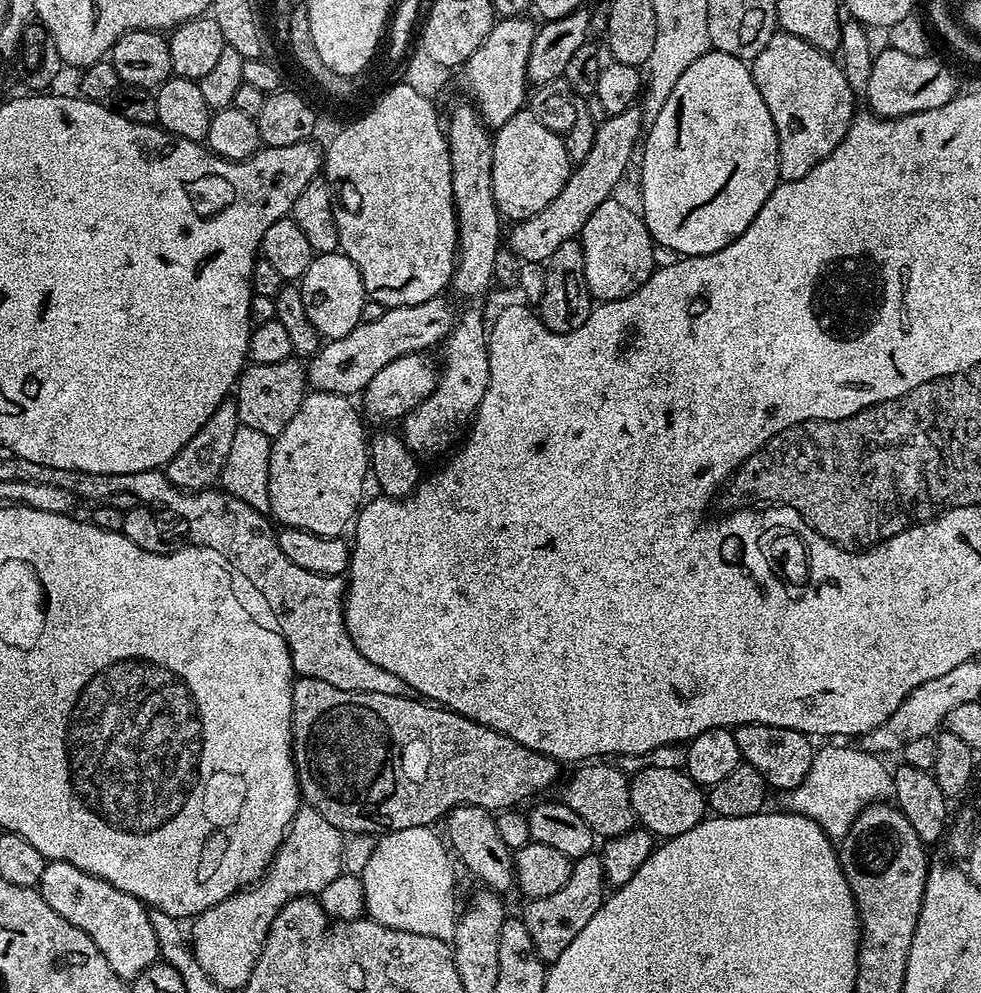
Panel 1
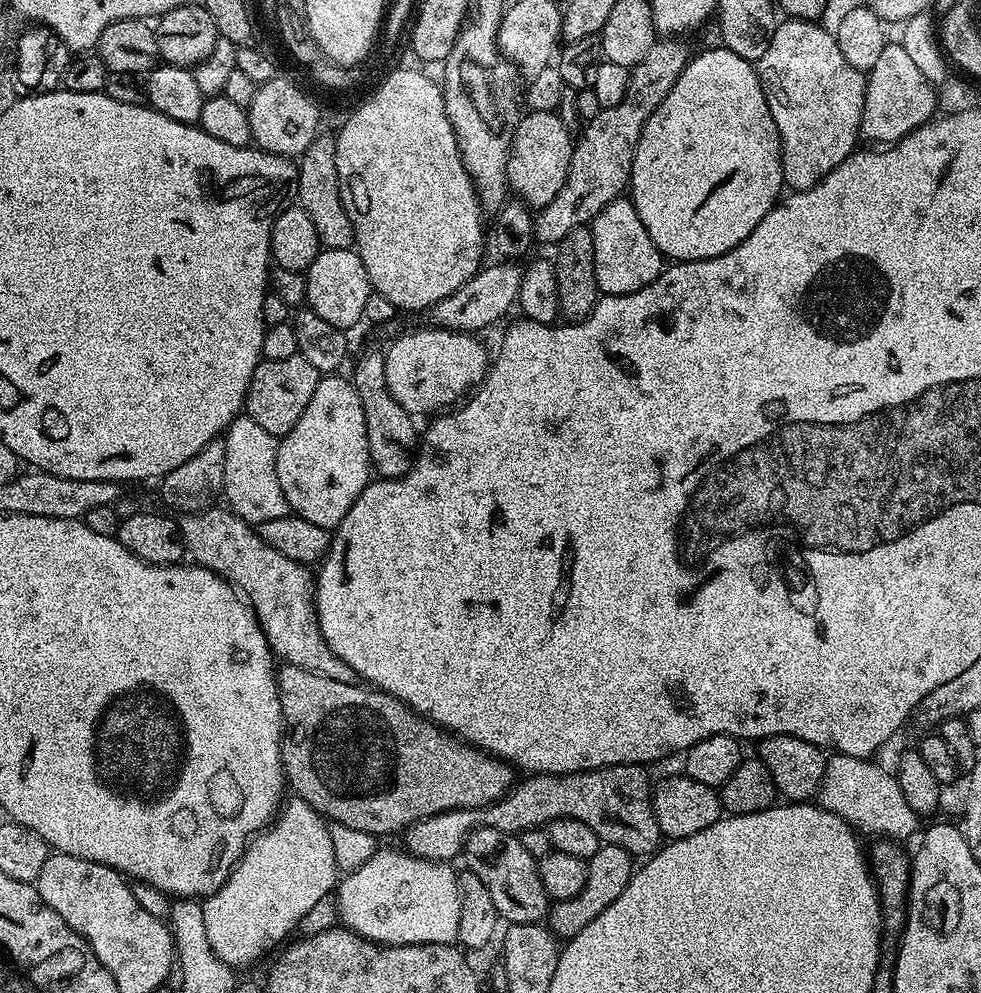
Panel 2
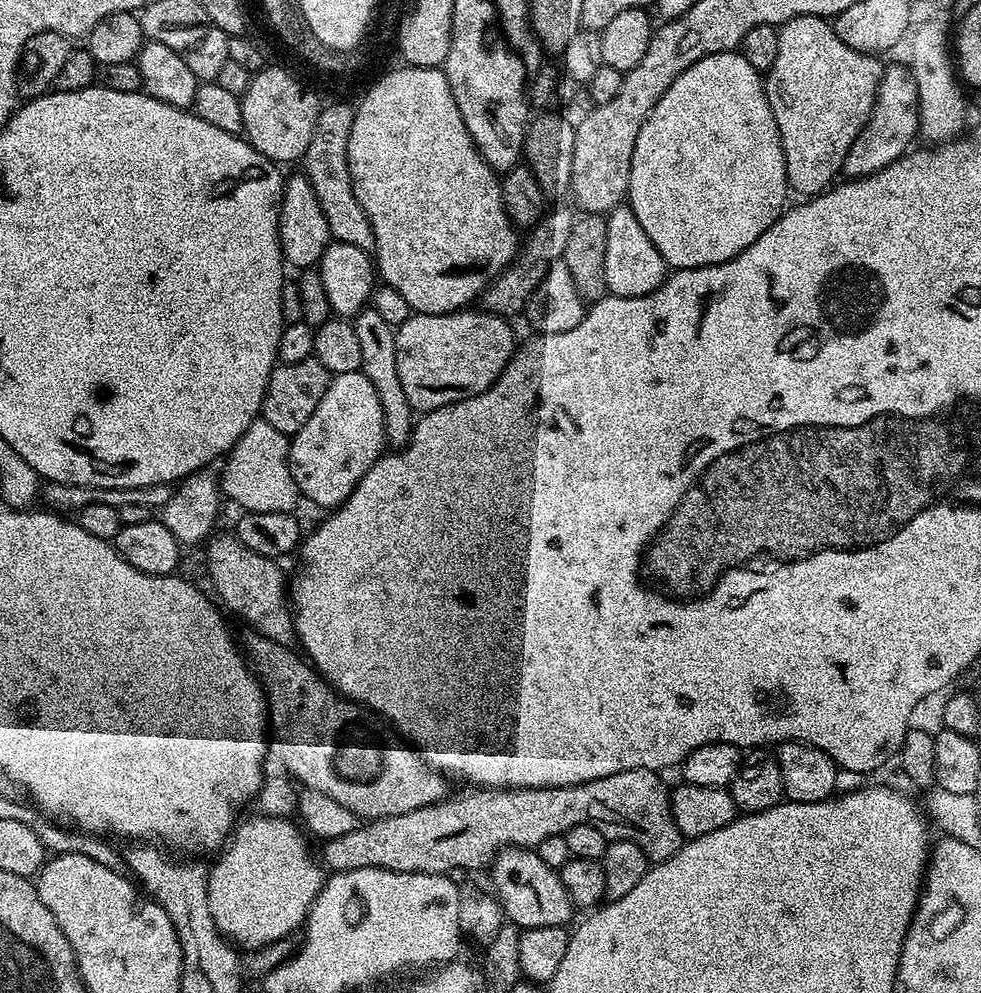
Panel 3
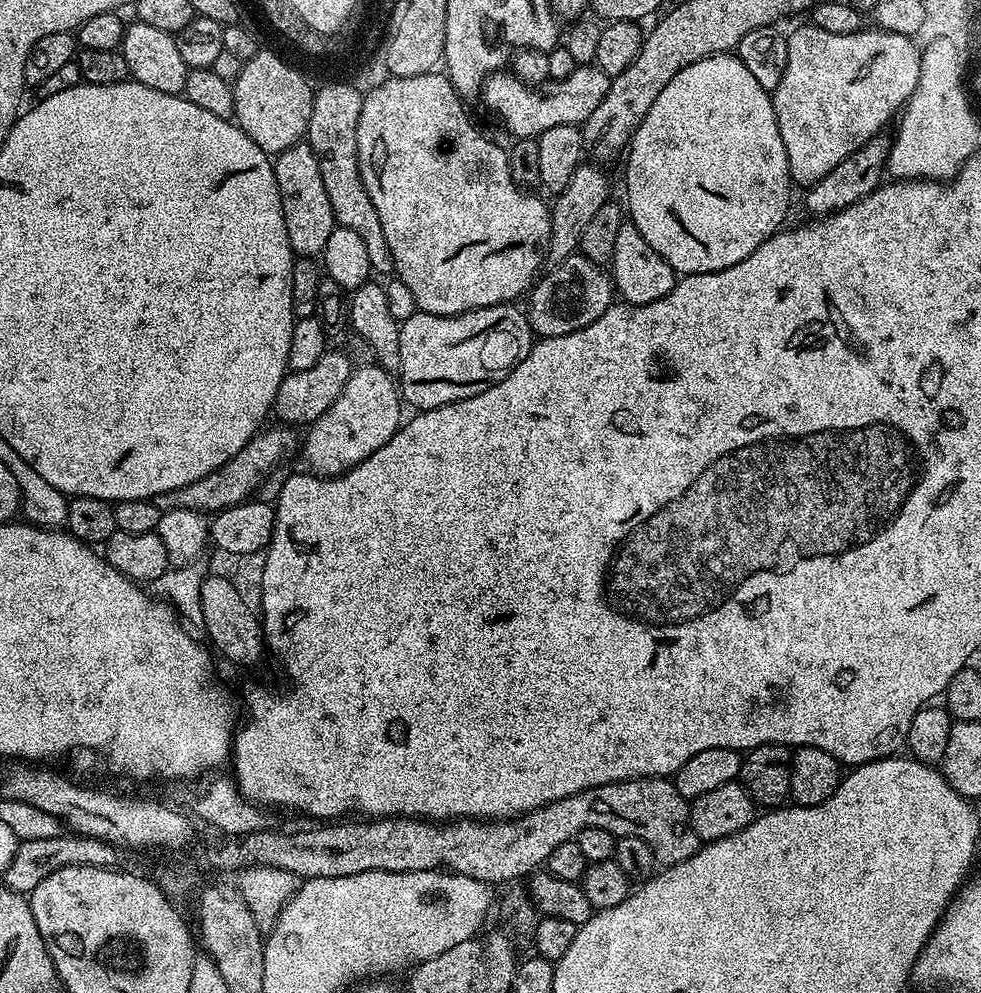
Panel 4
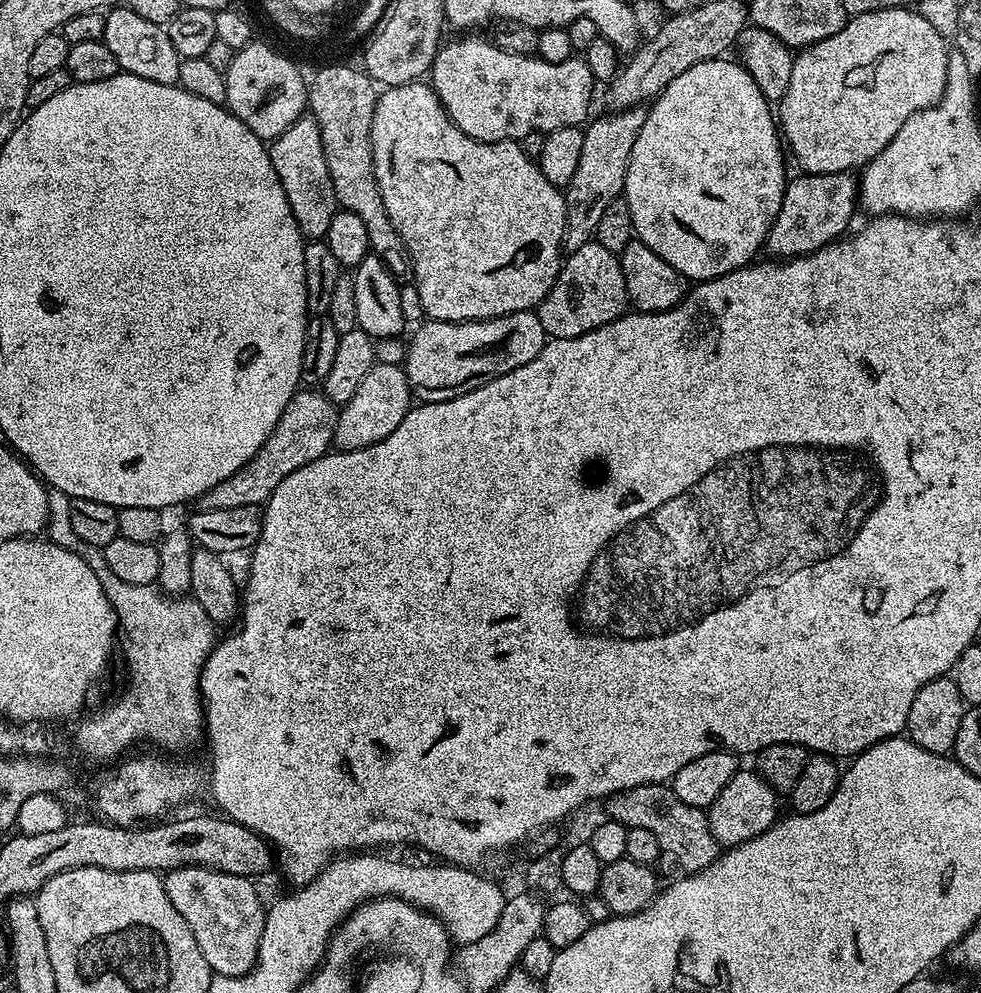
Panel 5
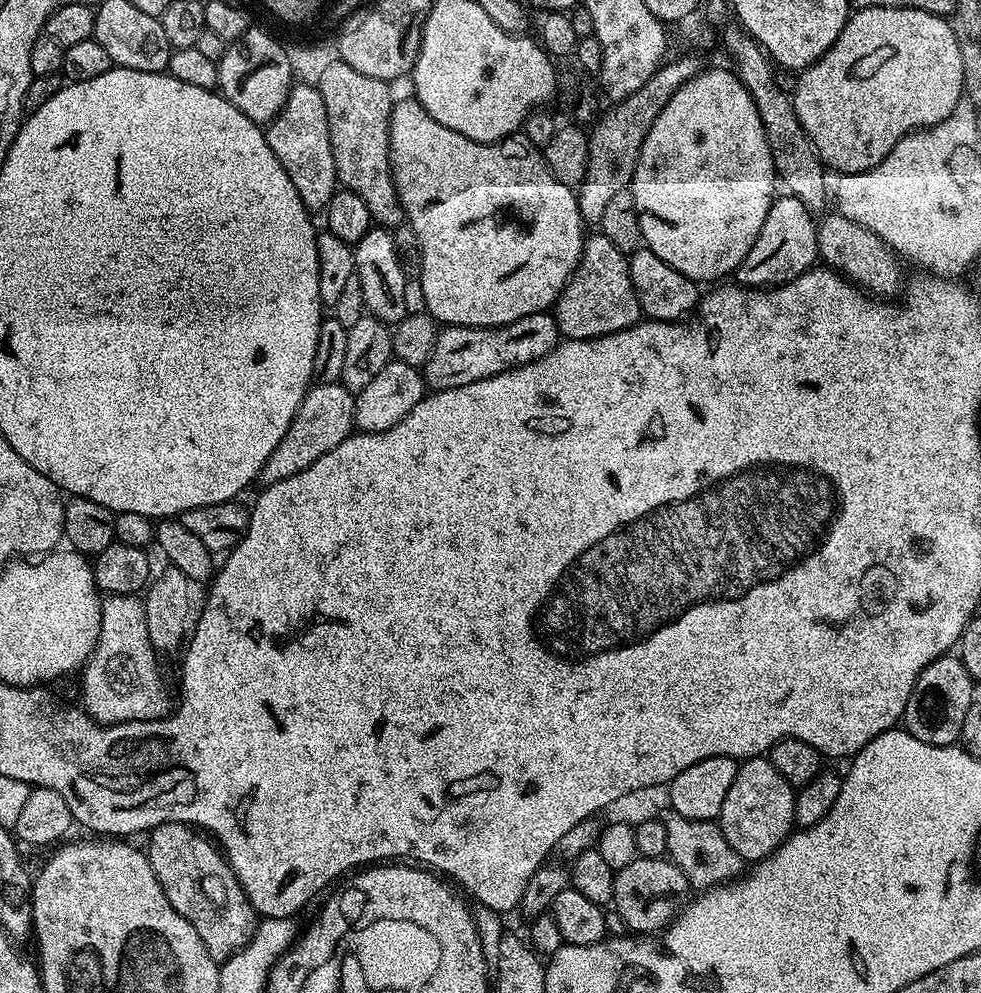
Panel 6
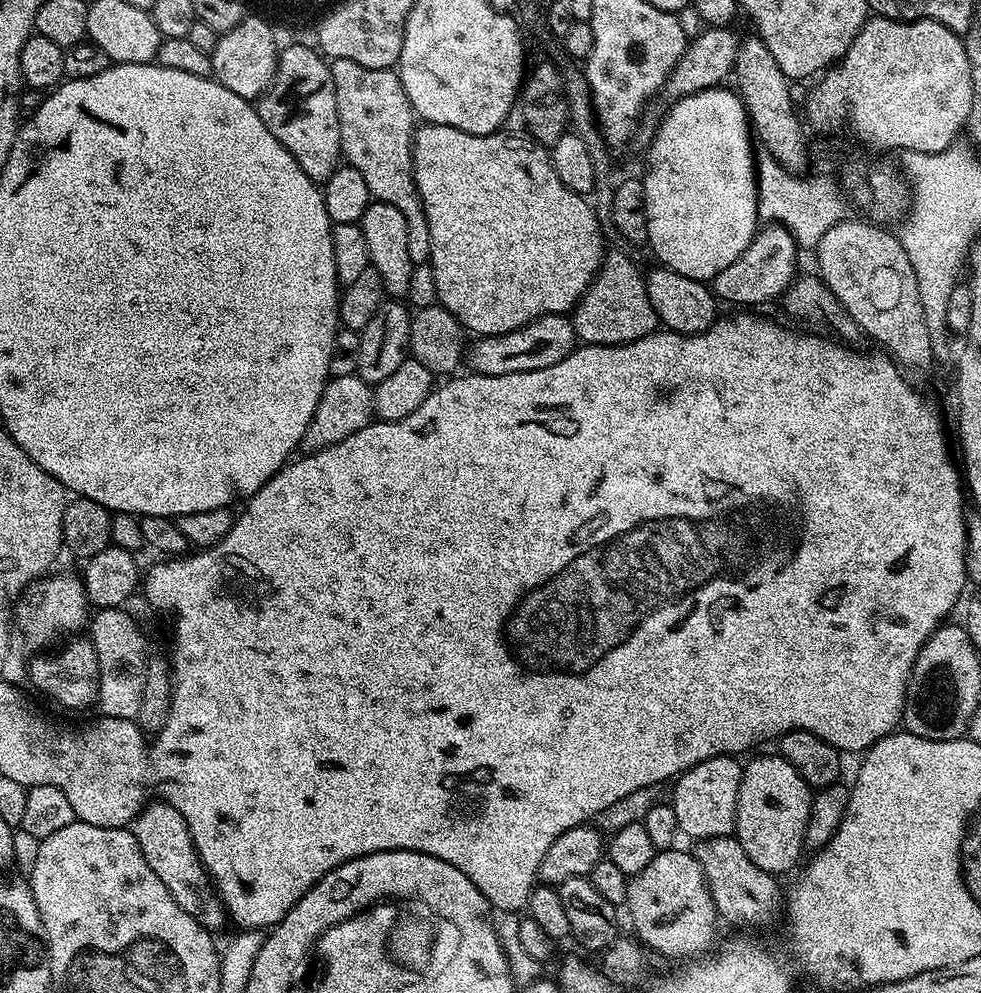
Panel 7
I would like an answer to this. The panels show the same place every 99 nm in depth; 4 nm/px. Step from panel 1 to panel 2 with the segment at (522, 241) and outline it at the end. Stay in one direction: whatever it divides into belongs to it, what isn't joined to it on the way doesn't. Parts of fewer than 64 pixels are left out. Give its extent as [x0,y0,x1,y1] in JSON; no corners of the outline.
[535,38,690,246]

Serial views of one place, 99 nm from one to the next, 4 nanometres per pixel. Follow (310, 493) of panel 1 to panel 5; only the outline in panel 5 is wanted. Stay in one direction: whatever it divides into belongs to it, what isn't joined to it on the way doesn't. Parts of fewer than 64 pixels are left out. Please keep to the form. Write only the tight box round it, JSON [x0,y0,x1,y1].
[332,362,414,452]

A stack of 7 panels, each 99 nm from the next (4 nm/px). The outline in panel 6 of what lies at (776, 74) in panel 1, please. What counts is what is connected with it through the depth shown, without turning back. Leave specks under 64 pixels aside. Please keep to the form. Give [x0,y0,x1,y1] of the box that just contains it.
[791,8,964,174]

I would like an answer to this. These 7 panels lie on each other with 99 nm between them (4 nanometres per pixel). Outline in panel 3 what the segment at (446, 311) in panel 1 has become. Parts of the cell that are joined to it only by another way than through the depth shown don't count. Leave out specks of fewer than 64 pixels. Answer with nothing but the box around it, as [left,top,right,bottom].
[482,208,576,318]

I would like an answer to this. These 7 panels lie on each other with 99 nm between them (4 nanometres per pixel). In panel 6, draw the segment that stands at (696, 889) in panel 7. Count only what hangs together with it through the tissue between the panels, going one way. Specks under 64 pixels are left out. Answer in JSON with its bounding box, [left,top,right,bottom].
[611,856,690,934]

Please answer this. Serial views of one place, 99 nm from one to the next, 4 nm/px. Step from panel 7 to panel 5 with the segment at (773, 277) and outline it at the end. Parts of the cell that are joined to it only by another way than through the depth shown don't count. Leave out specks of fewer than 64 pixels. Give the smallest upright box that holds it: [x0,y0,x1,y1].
[766,172,860,258]

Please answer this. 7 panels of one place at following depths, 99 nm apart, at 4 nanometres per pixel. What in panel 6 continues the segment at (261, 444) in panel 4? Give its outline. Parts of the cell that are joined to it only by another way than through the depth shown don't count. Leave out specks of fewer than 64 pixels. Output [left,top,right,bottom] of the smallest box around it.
[258,382,356,486]

